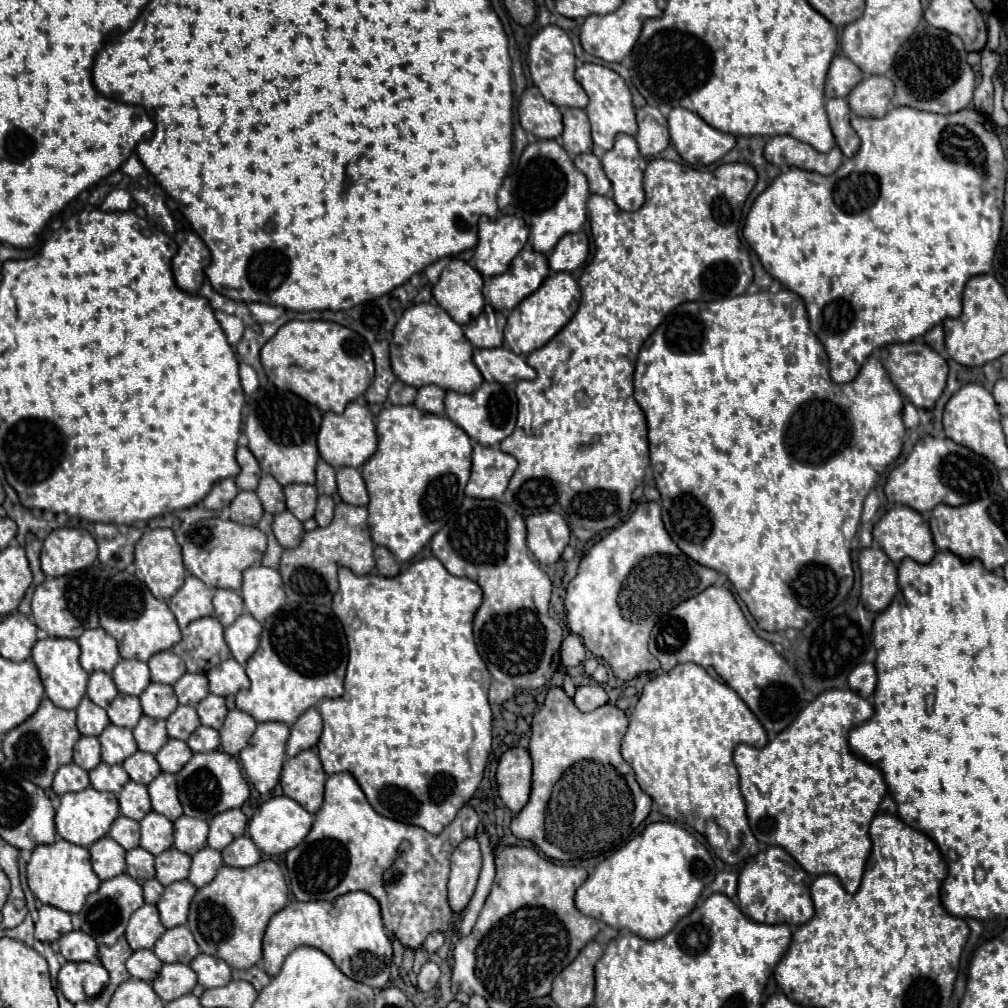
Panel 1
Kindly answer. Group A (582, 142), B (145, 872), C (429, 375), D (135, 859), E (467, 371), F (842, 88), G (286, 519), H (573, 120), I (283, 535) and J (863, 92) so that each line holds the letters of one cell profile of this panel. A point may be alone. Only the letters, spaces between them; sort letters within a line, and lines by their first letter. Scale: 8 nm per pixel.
A H
B D
C E
F
G I
J

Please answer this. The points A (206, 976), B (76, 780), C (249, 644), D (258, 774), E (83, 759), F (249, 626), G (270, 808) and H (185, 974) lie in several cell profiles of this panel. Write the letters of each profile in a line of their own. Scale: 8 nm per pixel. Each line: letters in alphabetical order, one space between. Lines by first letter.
A
B
C F
D
E
G
H

